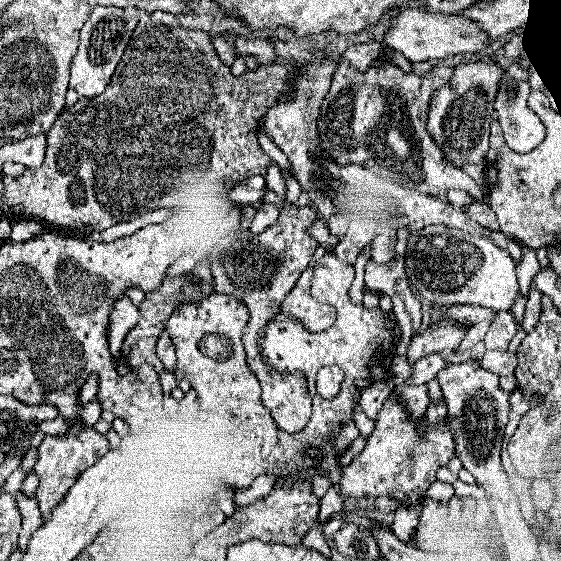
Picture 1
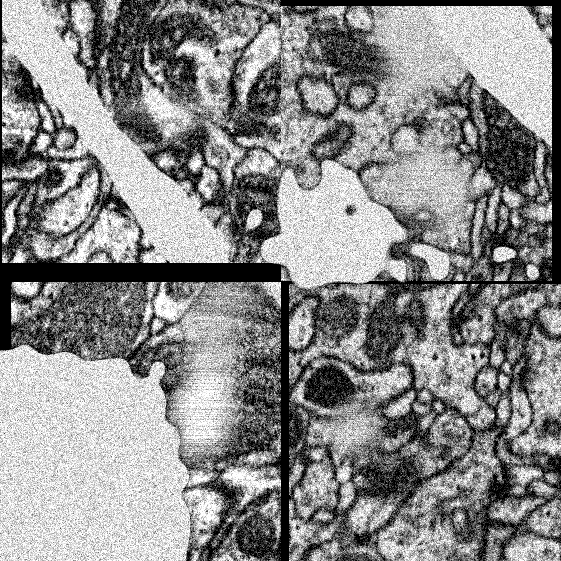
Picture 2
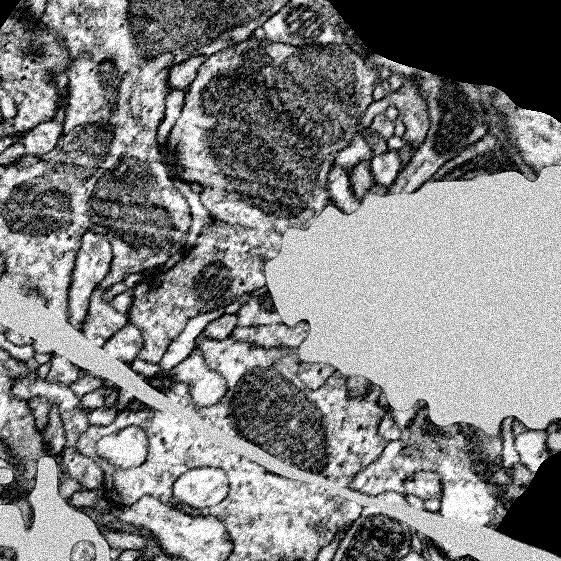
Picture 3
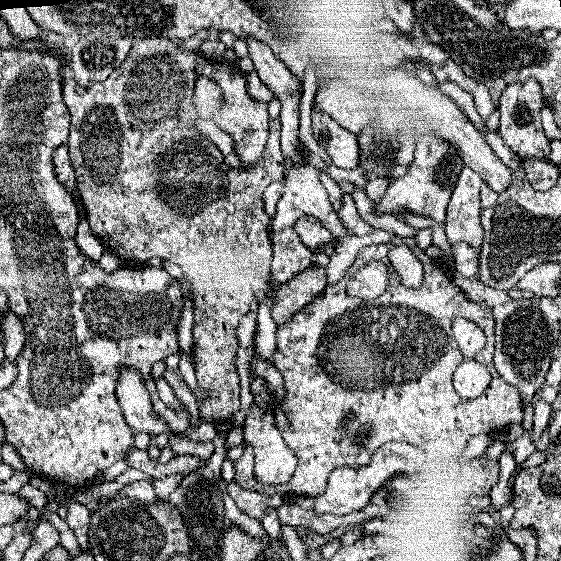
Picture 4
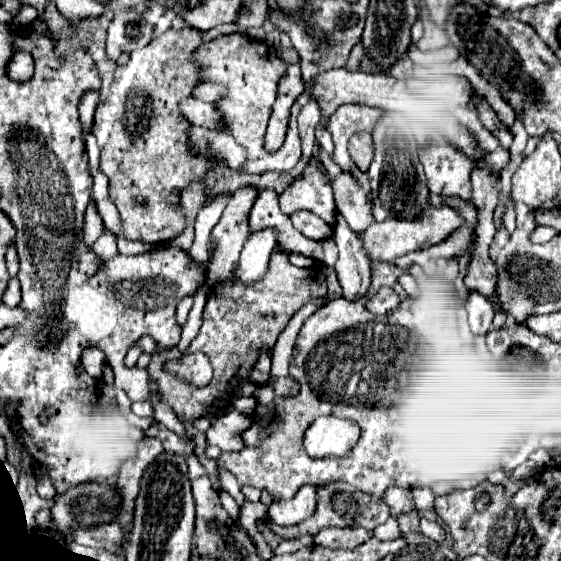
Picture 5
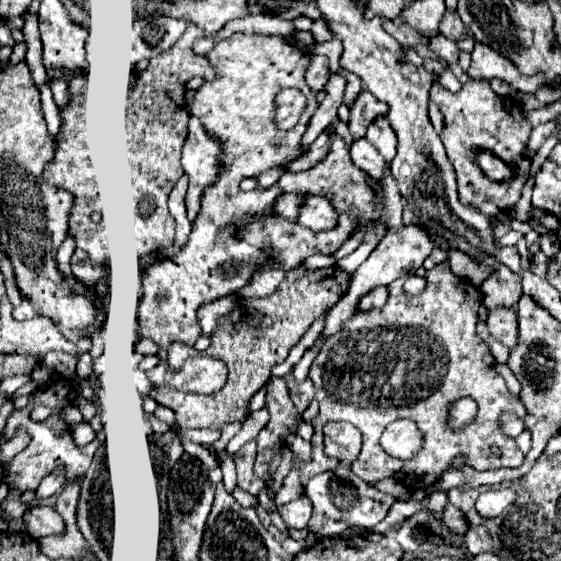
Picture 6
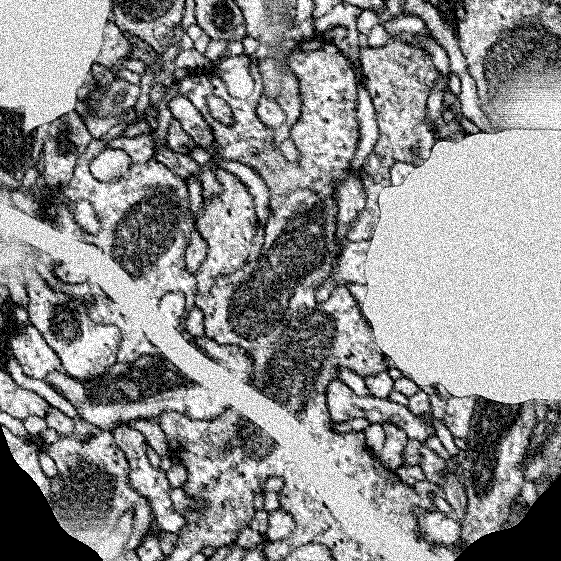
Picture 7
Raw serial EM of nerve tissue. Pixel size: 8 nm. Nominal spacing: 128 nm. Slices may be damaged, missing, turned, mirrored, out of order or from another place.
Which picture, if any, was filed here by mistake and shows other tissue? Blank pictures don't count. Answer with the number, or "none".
none

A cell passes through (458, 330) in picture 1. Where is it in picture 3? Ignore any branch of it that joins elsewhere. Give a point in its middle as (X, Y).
(422, 485)

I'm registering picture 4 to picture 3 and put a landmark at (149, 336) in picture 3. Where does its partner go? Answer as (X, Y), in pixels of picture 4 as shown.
(219, 379)

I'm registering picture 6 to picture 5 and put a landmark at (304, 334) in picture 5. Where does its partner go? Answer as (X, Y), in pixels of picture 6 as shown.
(314, 333)

